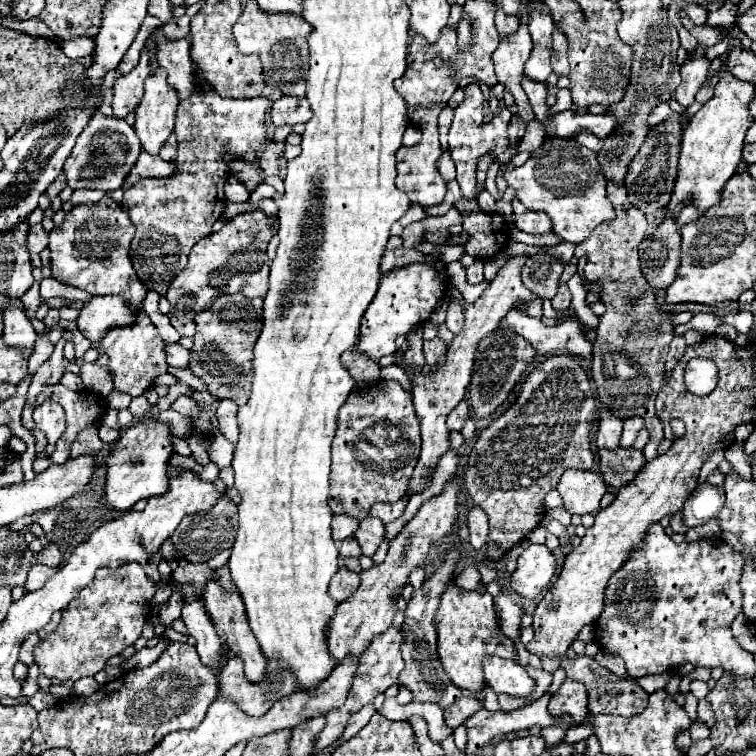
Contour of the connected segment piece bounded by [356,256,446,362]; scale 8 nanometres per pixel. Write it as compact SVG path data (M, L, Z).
M428 256L424 264L414 264L386 272L380 280L380 288L372 304L368 306L368 312L364 312L356 350L360 354L366 354L374 362L378 362L388 354L394 354L396 338L410 334L412 330L422 326L424 320L428 320L438 300L444 296L444 288L446 288L446 266L442 260L438 260L438 256Z

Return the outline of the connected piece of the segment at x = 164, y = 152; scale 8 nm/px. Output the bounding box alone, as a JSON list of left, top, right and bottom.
[160,136,176,160]

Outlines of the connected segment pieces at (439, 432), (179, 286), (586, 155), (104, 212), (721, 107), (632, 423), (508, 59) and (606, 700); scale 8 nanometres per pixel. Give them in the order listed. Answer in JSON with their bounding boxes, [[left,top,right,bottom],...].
[[406,256,536,498],[166,210,276,336],[504,138,614,244],[50,202,146,312],[664,68,754,216],[620,416,644,448],[492,26,534,124],[560,656,648,716]]

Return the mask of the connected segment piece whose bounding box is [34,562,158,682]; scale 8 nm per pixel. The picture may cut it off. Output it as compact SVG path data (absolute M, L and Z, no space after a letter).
M122 564L118 568L98 568L92 584L84 588L68 608L62 610L58 628L34 650L40 674L50 680L80 680L100 672L110 656L120 654L132 646L142 632L142 626L150 614L150 600L154 598L158 584L144 574L140 564Z

